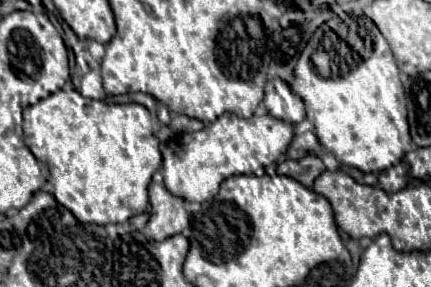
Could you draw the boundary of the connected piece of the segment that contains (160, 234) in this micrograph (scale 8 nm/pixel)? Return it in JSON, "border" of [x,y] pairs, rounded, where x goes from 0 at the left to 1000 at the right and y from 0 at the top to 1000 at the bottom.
{"border":[[[348,641],[348,767],[334,794],[334,822],[343,836],[376,843],[413,808],[422,808],[441,780],[441,746],[427,725],[427,697],[399,683],[381,641]]]}

